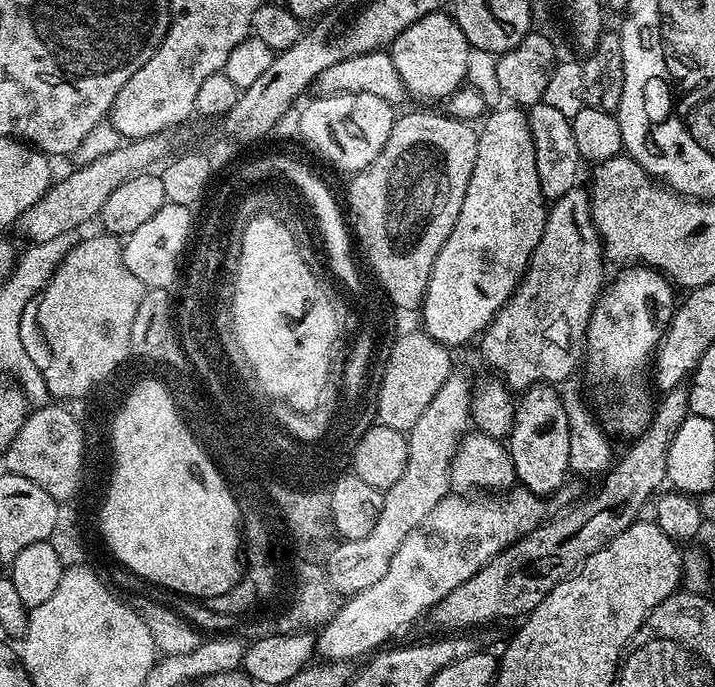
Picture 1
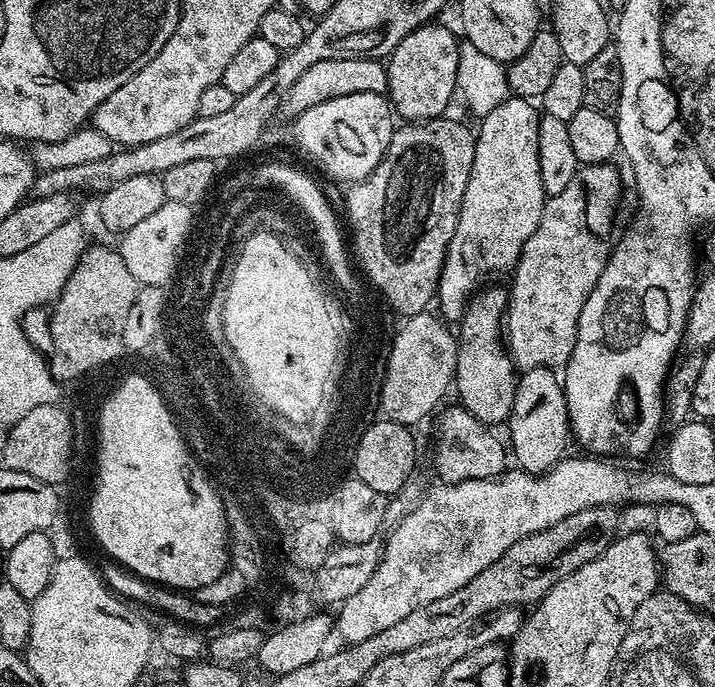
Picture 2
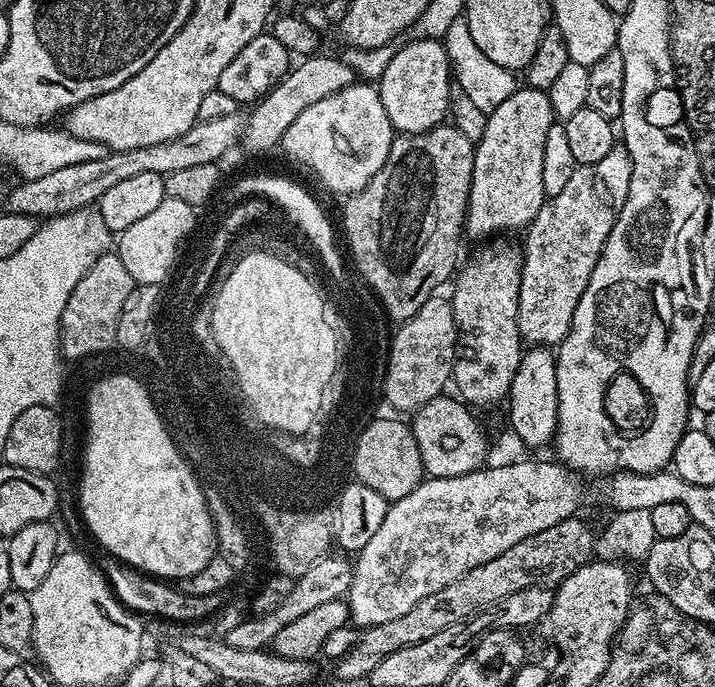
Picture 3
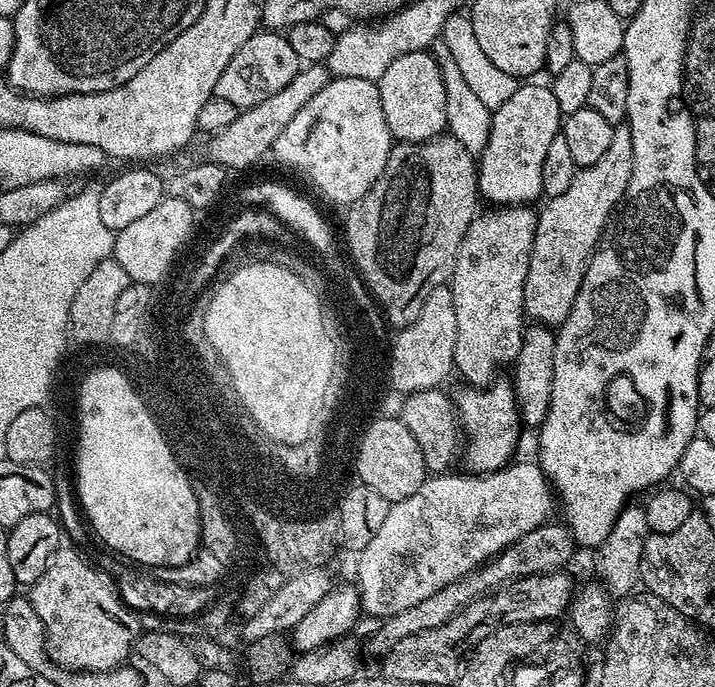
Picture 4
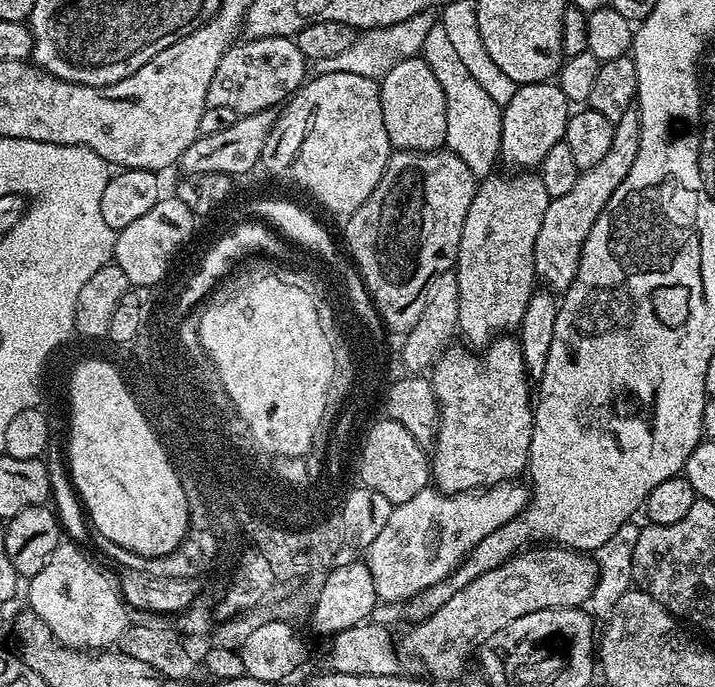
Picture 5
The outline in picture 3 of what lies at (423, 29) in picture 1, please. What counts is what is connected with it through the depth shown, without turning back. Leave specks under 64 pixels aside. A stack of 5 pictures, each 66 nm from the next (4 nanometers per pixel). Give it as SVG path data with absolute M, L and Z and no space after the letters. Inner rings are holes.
M409 39L409 44L399 45L394 58L390 58L390 66L381 74L378 81L382 106L386 106L386 118L390 118L393 129L397 133L429 132L431 128L441 127L450 112L454 81L451 62L447 58L447 50L440 40Z

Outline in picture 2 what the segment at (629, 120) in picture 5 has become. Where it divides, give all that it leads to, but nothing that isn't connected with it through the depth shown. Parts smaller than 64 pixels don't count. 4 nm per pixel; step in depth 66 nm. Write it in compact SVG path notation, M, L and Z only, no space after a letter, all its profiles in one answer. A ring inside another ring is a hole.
M609 162L577 167L574 178L570 178L570 186L566 186L562 194L545 199L538 230L534 230L534 234L526 238L526 246L520 251L520 257L510 276L512 288L510 287L502 336L508 355L517 369L560 370L568 363L578 334L578 318L582 314L582 306L586 306L586 298L590 298L590 290L594 290L608 261L610 241L613 239L612 211L620 196L620 172L614 165L615 163Z

